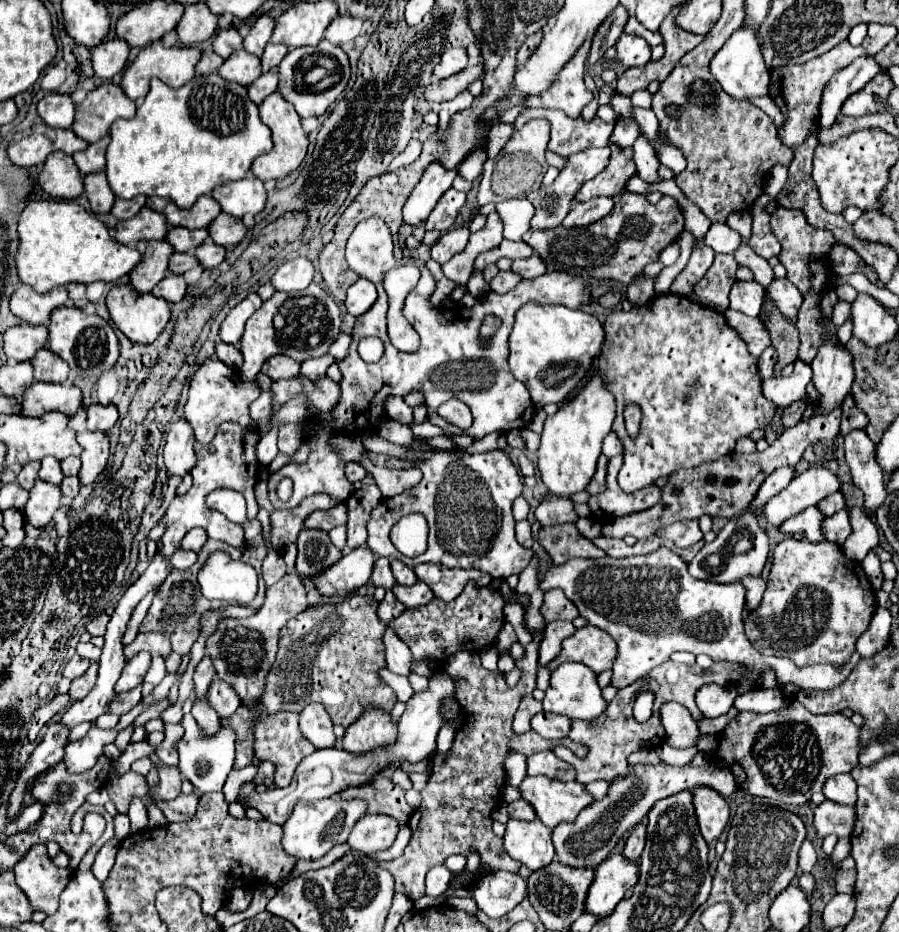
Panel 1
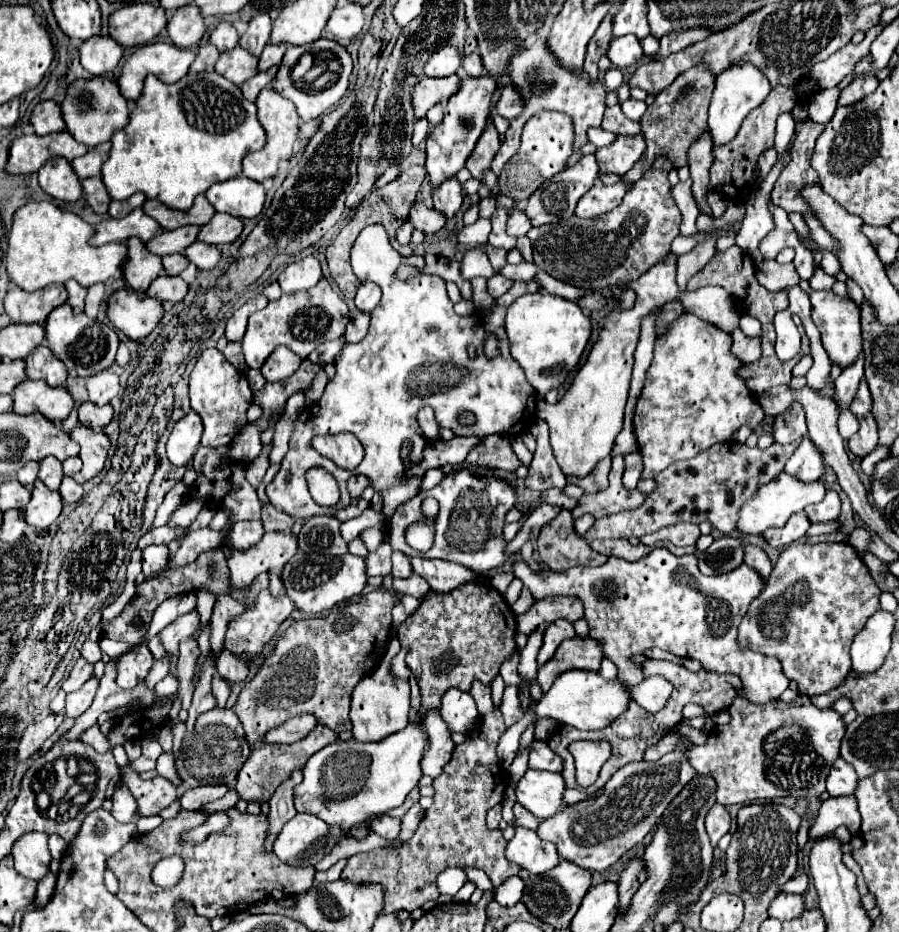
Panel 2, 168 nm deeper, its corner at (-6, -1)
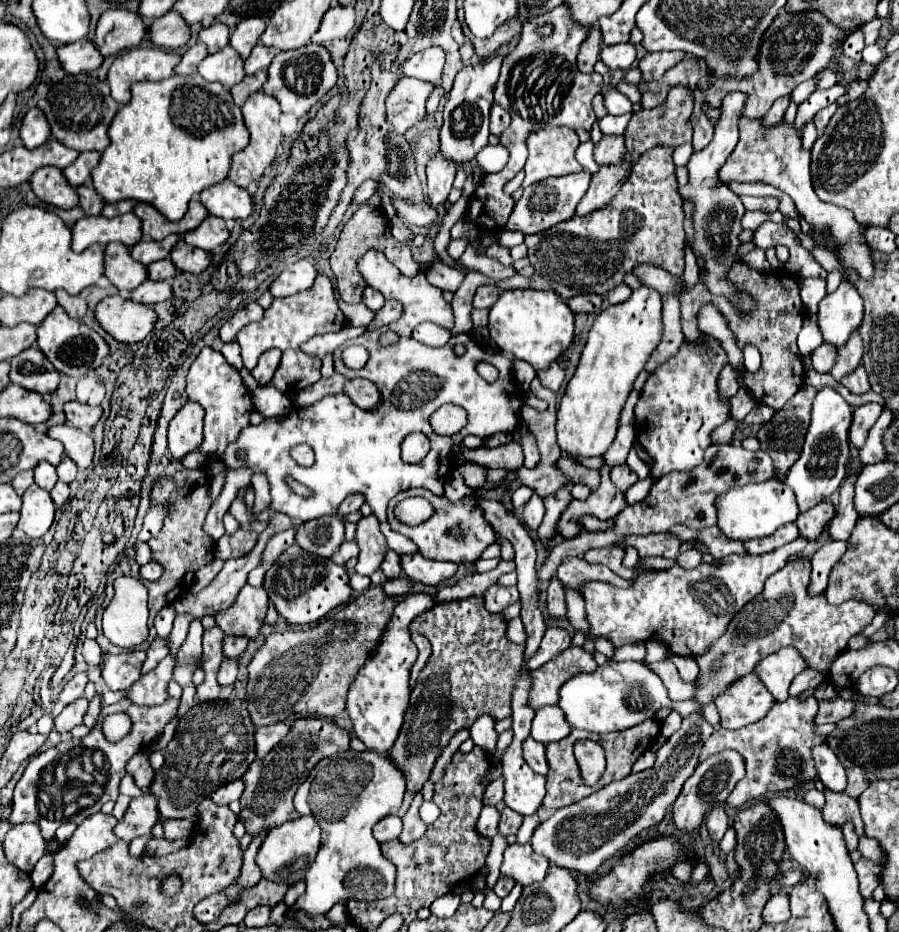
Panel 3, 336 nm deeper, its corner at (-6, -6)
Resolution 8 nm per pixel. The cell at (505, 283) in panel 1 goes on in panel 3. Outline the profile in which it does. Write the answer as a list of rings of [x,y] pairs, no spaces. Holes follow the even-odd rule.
[[[479,286],[475,292],[473,306],[475,308],[491,308],[497,302],[499,294],[501,294],[501,290],[497,286]]]

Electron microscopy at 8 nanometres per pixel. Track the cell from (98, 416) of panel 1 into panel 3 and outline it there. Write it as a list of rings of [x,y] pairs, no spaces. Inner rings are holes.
[[[73,400],[73,402],[65,404],[65,416],[67,416],[69,426],[81,428],[81,430],[91,430],[103,416],[103,410],[99,406],[87,406],[87,404]]]

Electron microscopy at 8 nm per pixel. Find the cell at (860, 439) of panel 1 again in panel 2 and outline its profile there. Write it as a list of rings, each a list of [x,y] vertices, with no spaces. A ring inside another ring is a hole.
[[[873,413],[865,415],[861,421],[861,427],[859,431],[849,439],[849,449],[853,455],[857,457],[865,457],[869,451],[873,451],[879,443],[877,439],[877,423],[875,423],[875,417]]]

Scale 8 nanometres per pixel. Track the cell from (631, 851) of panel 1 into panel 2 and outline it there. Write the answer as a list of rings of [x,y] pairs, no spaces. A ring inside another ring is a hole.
[[[633,859],[629,863],[629,867],[621,873],[621,879],[619,879],[619,907],[617,907],[617,915],[625,913],[631,907],[631,899],[633,899],[635,891],[639,889],[637,875],[639,875],[641,867],[643,867],[643,859]]]

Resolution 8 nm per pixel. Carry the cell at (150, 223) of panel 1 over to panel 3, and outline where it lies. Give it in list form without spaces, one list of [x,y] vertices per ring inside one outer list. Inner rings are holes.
[[[133,212],[105,218],[105,216],[85,216],[73,226],[73,244],[71,248],[75,252],[87,250],[91,244],[109,244],[109,242],[121,242],[125,246],[135,246],[141,242],[143,232],[139,226],[139,218],[135,218]]]

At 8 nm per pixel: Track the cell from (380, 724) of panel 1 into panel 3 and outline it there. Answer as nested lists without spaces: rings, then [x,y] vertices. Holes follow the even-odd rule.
[[[413,592],[399,600],[391,622],[387,624],[381,642],[375,654],[365,662],[357,678],[353,680],[347,696],[347,712],[353,722],[355,736],[371,750],[387,752],[395,744],[399,730],[403,726],[403,718],[409,706],[409,670],[417,658],[417,648],[409,636],[409,624],[413,618],[423,614],[433,606],[433,596],[425,592]]]

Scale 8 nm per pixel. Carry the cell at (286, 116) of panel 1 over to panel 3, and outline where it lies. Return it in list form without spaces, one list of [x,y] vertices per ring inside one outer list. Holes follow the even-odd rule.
[[[261,90],[251,94],[241,110],[243,110],[245,126],[251,132],[251,142],[243,152],[233,156],[233,166],[231,166],[231,172],[229,172],[229,180],[233,180],[235,184],[241,184],[245,188],[249,182],[259,180],[263,176],[265,168],[269,168],[273,164],[273,160],[277,156],[277,146],[283,142],[283,134],[281,134],[281,128],[279,128],[281,106],[275,98],[263,94]]]

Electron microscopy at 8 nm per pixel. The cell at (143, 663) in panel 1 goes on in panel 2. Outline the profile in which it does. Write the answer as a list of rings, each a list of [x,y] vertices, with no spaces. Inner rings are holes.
[[[139,645],[127,653],[123,653],[115,667],[117,667],[117,685],[123,689],[133,689],[139,681],[143,681],[153,665],[153,655],[147,645]]]

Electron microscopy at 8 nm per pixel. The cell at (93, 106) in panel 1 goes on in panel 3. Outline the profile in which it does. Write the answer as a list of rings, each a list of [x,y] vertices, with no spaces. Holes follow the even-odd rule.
[[[89,74],[65,76],[61,82],[51,86],[47,100],[51,106],[45,108],[45,114],[51,124],[51,134],[61,144],[77,152],[85,152],[85,150],[103,152],[111,144],[111,140],[107,138],[107,126],[111,126],[111,118],[115,118],[119,104],[111,98],[111,90],[107,82],[101,82],[99,78]]]

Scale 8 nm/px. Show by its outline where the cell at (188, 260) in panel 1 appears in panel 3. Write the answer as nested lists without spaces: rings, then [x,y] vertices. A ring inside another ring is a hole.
[[[163,258],[159,262],[153,262],[147,266],[147,270],[149,270],[151,280],[173,280],[177,274],[177,268],[171,262],[171,258]]]

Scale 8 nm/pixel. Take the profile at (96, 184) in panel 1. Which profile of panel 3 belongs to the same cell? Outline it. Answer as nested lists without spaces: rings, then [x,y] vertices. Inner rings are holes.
[[[79,186],[77,192],[79,192],[79,206],[85,210],[85,214],[91,212],[91,216],[99,216],[105,202],[103,202],[103,198],[99,198],[95,188],[93,186]]]

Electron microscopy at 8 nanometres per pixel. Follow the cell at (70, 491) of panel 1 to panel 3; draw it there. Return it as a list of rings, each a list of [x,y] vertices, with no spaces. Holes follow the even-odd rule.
[[[57,482],[55,488],[51,490],[51,498],[53,498],[53,502],[55,502],[57,506],[67,504],[67,502],[69,502],[69,486],[63,484],[63,482]]]

